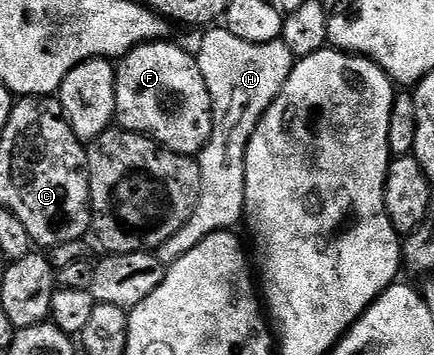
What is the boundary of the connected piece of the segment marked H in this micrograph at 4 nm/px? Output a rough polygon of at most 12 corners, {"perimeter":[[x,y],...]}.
{"perimeter":[[214,26],[196,51],[212,138],[167,266],[246,214],[248,142],[296,63]]}

